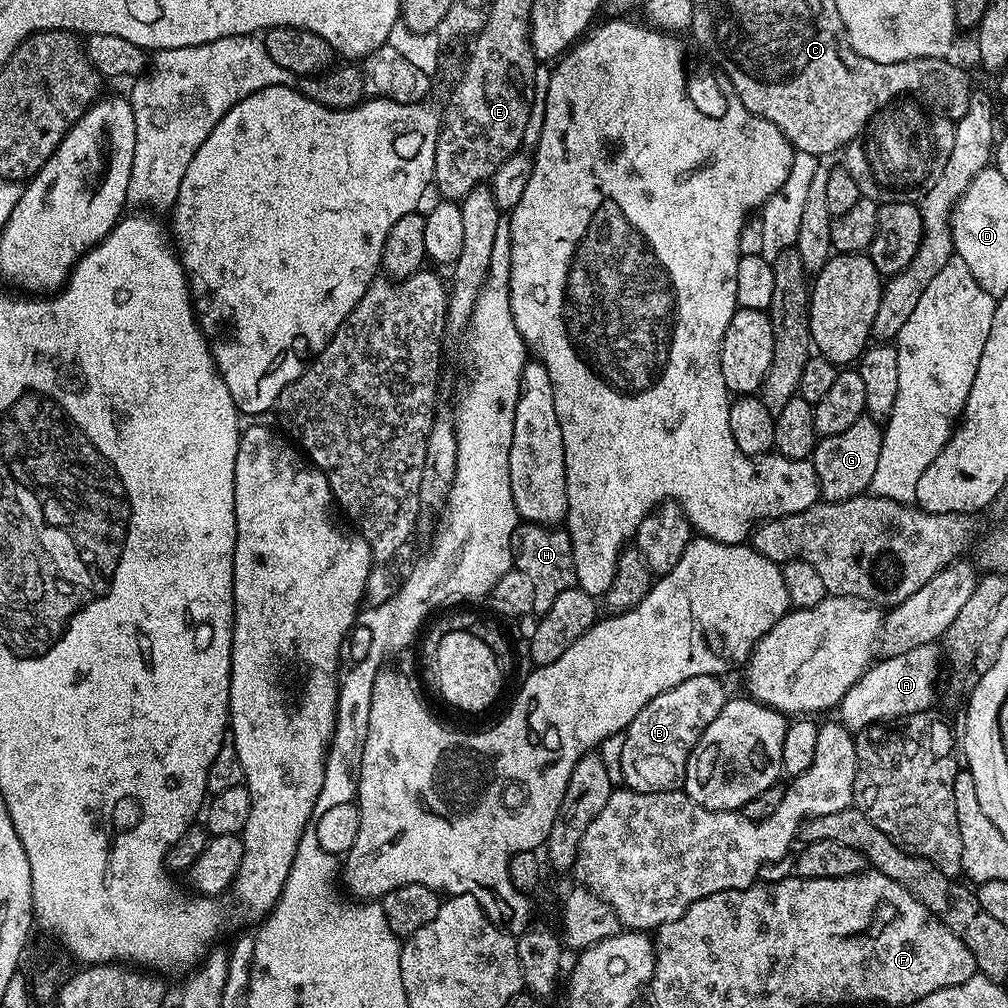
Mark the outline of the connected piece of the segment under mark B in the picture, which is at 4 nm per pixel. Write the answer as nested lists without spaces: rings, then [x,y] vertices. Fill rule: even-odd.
[[[715,676],[686,678],[674,690],[658,694],[636,715],[622,742],[623,787],[633,792],[666,792],[683,781],[694,746],[722,710],[726,699],[724,682]]]

